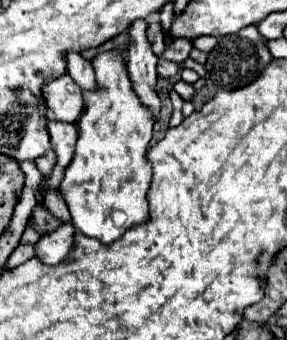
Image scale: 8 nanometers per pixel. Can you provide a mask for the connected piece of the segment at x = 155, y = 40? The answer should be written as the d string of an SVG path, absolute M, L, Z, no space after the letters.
M149 22L149 24L147 24L147 40L149 40L149 44L151 44L151 50L153 50L157 56L163 54L163 50L165 50L165 36L163 36L163 32L161 32L159 22Z

